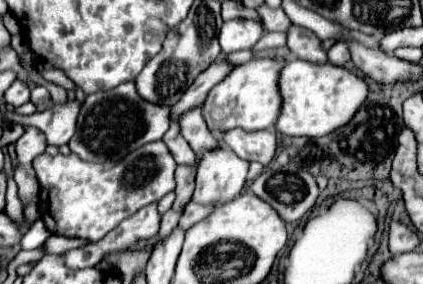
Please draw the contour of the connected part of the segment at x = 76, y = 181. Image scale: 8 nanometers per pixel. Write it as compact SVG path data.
M162 141L144 145L130 153L130 157L124 157L122 163L88 163L74 157L74 153L56 157L44 153L34 159L32 167L40 183L38 211L48 231L66 237L86 237L90 241L102 239L122 219L160 201L176 187L176 161Z

